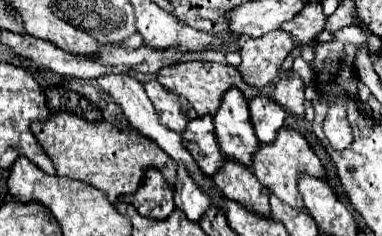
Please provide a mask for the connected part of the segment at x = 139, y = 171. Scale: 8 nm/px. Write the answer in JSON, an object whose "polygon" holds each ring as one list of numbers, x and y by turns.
{"polygon":[[56,112,48,116,48,120,36,122,30,128,40,146,52,158,58,176,70,176,74,180,92,184,102,190,110,202,116,202,116,198,122,194,134,194,144,178,146,168,160,170,168,184,172,184,176,178,176,166,172,166,176,162,162,148,158,148,158,144,150,142,144,134,132,128,122,132,106,120,88,122,72,112]]}

